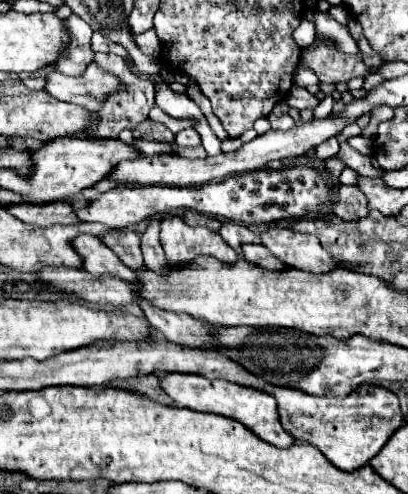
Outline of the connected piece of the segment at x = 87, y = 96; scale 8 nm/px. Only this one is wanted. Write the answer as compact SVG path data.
M88 65L84 73L76 77L50 71L44 85L44 91L48 91L52 97L80 105L88 111L98 111L102 99L116 89L120 89L120 81L96 65Z

